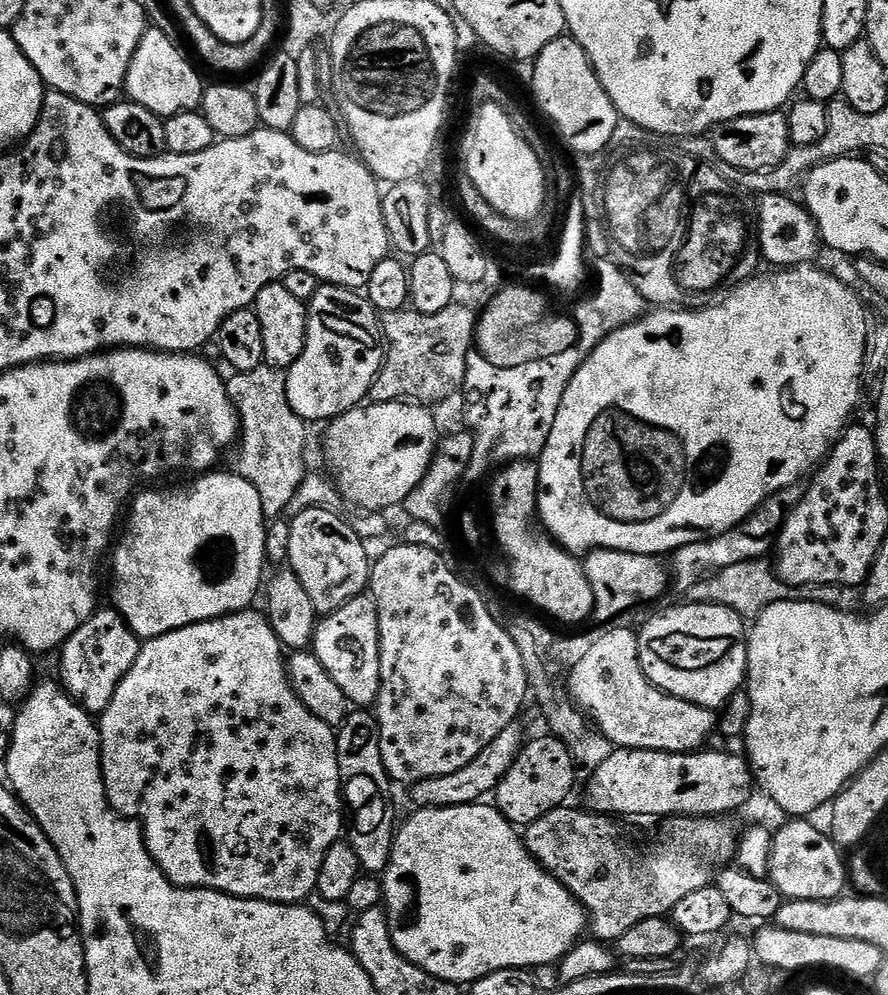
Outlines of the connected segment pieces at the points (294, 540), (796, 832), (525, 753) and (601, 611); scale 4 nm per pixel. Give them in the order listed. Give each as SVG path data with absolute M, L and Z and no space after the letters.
M312 508L290 520L290 550L286 564L298 574L298 582L302 582L318 614L346 606L346 602L361 595L370 584L370 556L368 560L365 541L344 518L339 512Z
M804 818L786 821L780 830L773 833L769 879L781 897L791 900L834 900L845 893L847 863L841 849L824 831L818 830Z
M551 734L543 735L525 743L494 793L494 807L513 826L538 822L542 814L550 814L550 810L561 807L567 801L564 799L571 794L572 787L578 784L575 762L567 745Z
M594 548L583 557L584 573L590 578L590 590L594 590L592 616L603 626L611 625L623 612L656 600L670 588L670 568L659 556L634 554L609 548Z

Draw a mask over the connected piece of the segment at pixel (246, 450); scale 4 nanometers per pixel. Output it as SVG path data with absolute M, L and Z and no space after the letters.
M261 366L249 372L237 372L227 377L226 383L228 396L240 418L240 434L231 453L231 467L237 476L246 478L258 490L265 521L279 520L310 472L305 455L310 433L306 421L294 414L288 397L288 378L279 368Z

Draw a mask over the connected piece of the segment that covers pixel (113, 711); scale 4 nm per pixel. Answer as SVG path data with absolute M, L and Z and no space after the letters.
M245 610L243 612L232 612L229 616L220 616L217 620L207 620L201 624L191 624L185 628L174 630L170 634L162 634L158 638L147 641L141 647L134 666L120 680L118 690L114 690L114 698L110 706L99 717L98 727L100 729L100 765L104 775L104 789L108 800L113 808L129 820L135 820L144 832L144 845L148 847L148 853L154 858L154 862L164 872L171 884L177 884L179 888L209 888L215 892L225 892L231 896L241 896L247 900L269 900L279 904L298 904L307 901L311 894L316 892L318 882L318 870L322 870L322 858L326 858L326 850L334 846L336 840L341 839L346 828L346 809L340 791L340 767L338 766L338 746L336 745L336 732L322 718L314 718L310 710L298 698L294 686L288 680L288 666L286 663L286 652L282 647L280 639L274 634L267 615L263 611Z

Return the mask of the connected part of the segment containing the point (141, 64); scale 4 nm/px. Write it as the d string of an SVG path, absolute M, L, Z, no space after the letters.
M156 26L149 27L130 62L123 95L154 110L154 114L170 117L179 112L195 112L203 105L205 81L200 81L196 68L180 53L180 48Z

